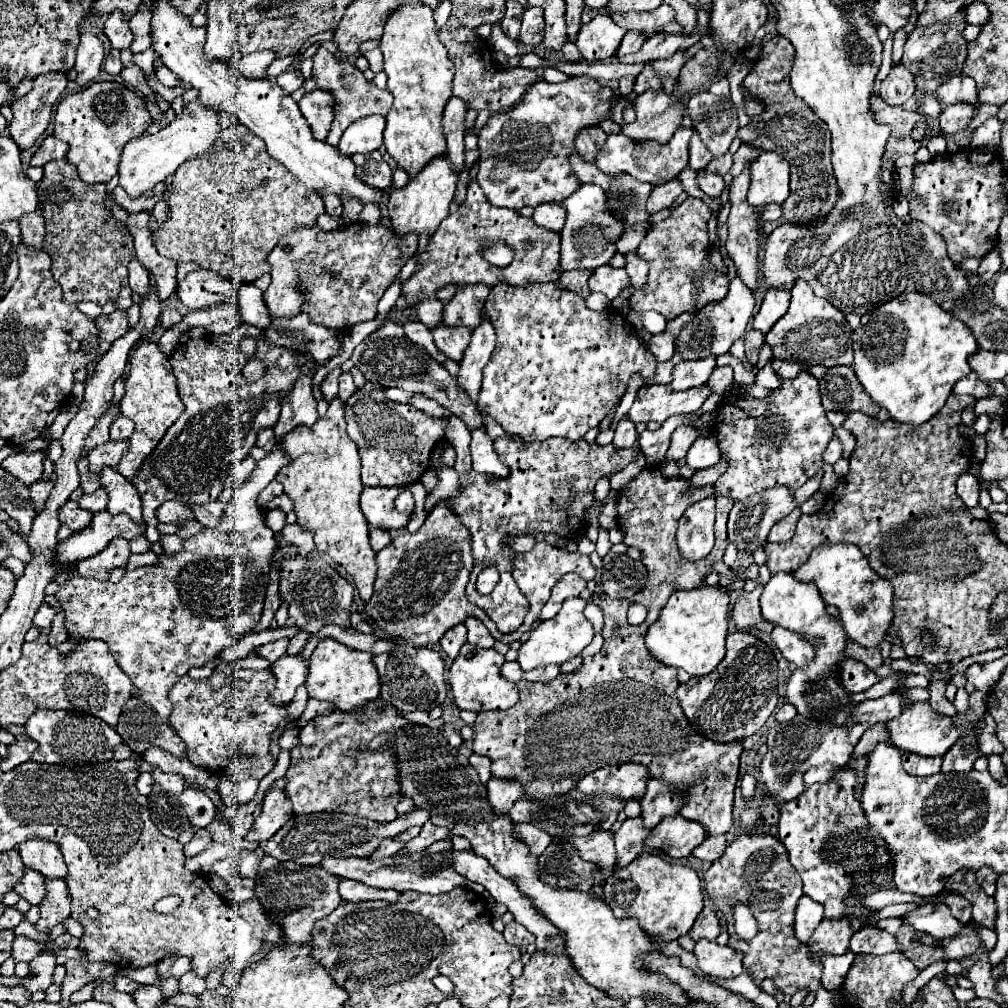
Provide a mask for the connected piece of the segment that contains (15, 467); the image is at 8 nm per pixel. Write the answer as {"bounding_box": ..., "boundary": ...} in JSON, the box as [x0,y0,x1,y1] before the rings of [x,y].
{"bounding_box":[2,451,44,485],"boundary":[[[44,451],[34,453],[14,453],[2,461],[2,467],[16,475],[26,485],[32,485],[40,479],[44,469]]]}

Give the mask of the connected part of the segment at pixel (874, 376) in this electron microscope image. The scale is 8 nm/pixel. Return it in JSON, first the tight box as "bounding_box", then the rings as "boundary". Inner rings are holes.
{"bounding_box":[852,291,978,425],"boundary":[[[904,291],[896,301],[888,301],[888,305],[878,305],[876,309],[862,315],[862,323],[852,331],[854,341],[854,373],[872,401],[884,407],[894,421],[922,425],[930,417],[934,417],[946,399],[952,393],[952,387],[958,379],[970,373],[968,357],[978,351],[976,339],[968,325],[960,323],[960,319],[952,317],[952,313],[944,311],[936,301],[922,297],[916,291]]]}

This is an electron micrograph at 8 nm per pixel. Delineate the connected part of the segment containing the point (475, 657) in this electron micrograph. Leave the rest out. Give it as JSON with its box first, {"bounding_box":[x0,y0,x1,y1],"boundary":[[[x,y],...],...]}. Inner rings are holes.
{"bounding_box":[448,643,518,713],"boundary":[[[464,643],[448,673],[456,707],[480,713],[480,711],[490,711],[490,709],[508,709],[508,707],[516,705],[518,689],[514,683],[506,681],[500,675],[502,663],[504,663],[504,657],[500,653],[496,653],[494,649],[480,649],[470,643]]]}

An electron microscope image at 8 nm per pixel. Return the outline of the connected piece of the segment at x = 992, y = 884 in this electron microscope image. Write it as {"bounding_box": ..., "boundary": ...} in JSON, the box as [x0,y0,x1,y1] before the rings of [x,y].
{"bounding_box":[976,867,998,895],"boundary":[[[982,867],[982,869],[976,873],[978,885],[980,885],[982,889],[986,889],[988,895],[994,895],[994,891],[996,891],[996,879],[998,879],[998,875],[992,873],[992,869],[988,869],[988,867]]]}

